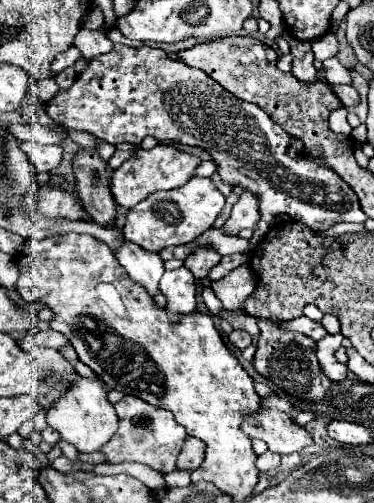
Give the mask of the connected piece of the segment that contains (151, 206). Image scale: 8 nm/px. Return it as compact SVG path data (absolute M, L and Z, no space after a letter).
M194 176L184 186L168 192L154 192L144 202L130 208L126 212L126 224L122 232L124 232L124 238L138 244L140 248L150 252L160 252L166 246L194 242L214 224L222 208L224 208L224 196L214 186L214 182L210 178Z

